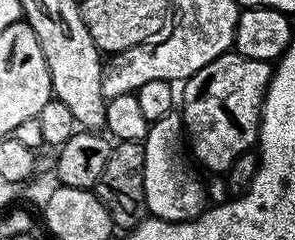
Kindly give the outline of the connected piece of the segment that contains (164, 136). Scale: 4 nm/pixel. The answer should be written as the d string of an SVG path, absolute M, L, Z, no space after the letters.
M173 113L151 124L143 144L146 153L144 180L148 215L165 219L167 223L185 223L187 219L195 219L206 207L206 183L203 178L200 180L196 176L197 168L193 166L186 154L183 118Z

